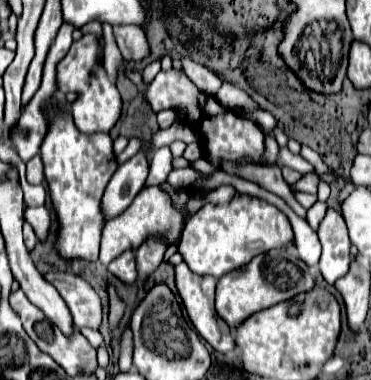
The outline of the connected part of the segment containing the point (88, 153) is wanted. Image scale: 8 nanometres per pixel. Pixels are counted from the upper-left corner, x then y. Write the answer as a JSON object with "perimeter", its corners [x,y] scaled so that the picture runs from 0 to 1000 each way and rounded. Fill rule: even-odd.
{"perimeter":[[[154,268],[154,284],[137,295],[132,347],[111,384],[111,416],[121,432],[132,521],[159,584],[148,632],[154,668],[181,689],[256,689],[267,668],[272,600],[283,589],[278,574],[267,574],[267,516],[278,516],[278,489],[288,489],[315,447],[294,353],[224,353],[197,326],[186,268]]]}

